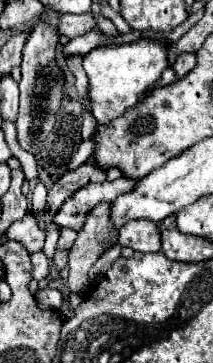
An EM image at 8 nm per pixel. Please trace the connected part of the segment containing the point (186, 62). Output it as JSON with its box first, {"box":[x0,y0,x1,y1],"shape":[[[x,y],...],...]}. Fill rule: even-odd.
{"box":[173,52,197,78],"shape":[[[183,52],[183,54],[179,54],[177,60],[175,60],[175,64],[173,64],[173,68],[177,72],[177,78],[181,78],[189,70],[193,70],[195,68],[195,62],[197,62],[197,54],[195,52]]]}

